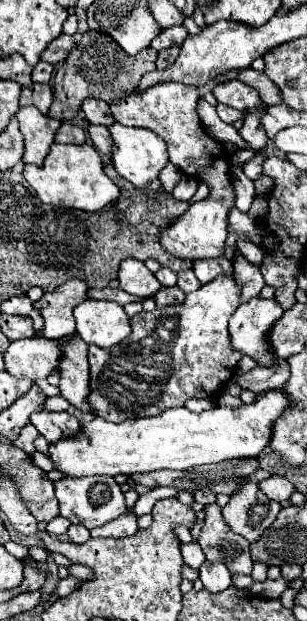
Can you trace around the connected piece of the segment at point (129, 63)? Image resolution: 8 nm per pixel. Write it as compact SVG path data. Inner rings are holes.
M86 31L54 75L54 103L48 111L48 117L70 121L78 115L82 101L88 97L100 97L106 103L112 103L122 93L134 91L140 83L140 77L156 69L156 55L158 53L152 47L142 49L138 55L128 55L112 37L100 31Z

